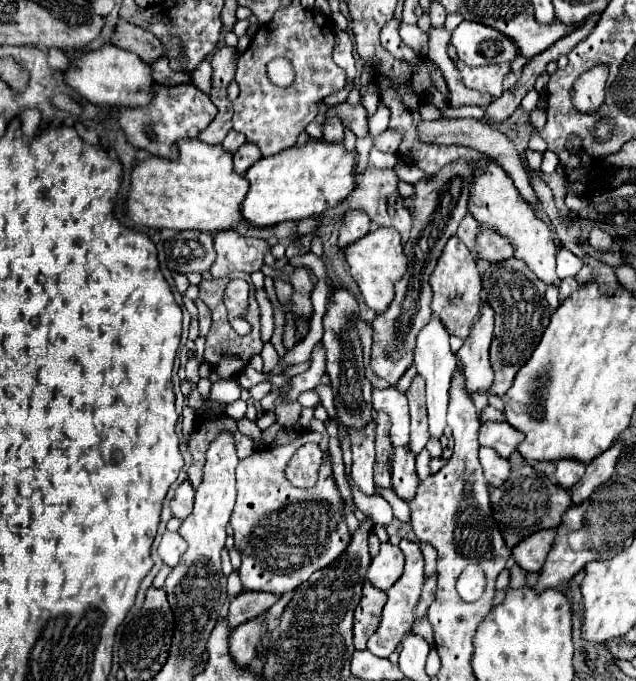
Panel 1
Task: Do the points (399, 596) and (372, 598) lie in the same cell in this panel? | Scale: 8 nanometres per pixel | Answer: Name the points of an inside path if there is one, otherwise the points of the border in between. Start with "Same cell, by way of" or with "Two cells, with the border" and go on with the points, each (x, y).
Two cells, with the border (366, 649), (367, 640), (377, 631), (377, 628), (381, 623), (382, 611), (385, 607), (385, 604), (387, 603), (387, 593)

